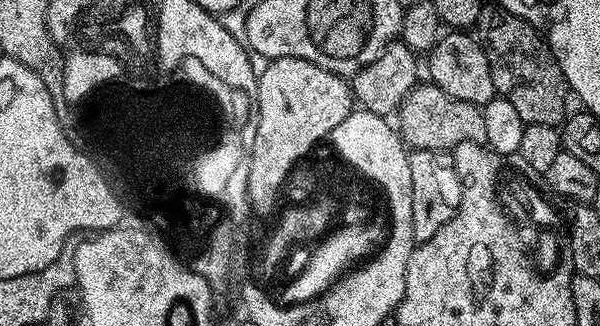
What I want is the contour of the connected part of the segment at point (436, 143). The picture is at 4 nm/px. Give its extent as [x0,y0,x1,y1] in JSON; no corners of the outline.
[398,83,486,151]

